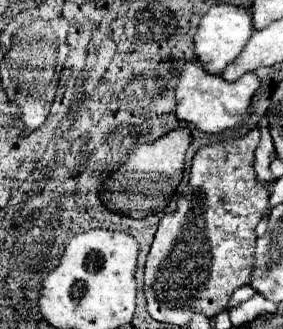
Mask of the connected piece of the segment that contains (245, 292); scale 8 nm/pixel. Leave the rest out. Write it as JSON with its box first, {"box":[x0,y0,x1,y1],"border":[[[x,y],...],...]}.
{"box":[228,284,256,308],"border":[[[248,284],[248,286],[242,286],[242,288],[238,288],[238,290],[232,294],[232,298],[230,298],[230,302],[228,302],[228,308],[236,306],[238,302],[244,302],[244,300],[252,298],[254,294],[256,294],[256,290],[252,290],[252,288],[250,288],[250,284]]]}

